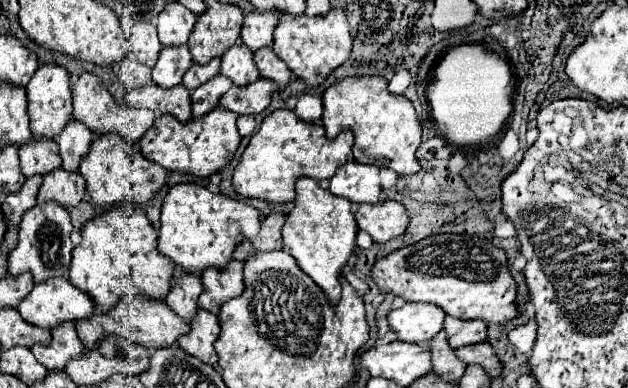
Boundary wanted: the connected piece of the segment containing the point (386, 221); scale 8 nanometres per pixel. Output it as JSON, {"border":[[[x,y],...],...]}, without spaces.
{"border":[[[383,201],[377,205],[359,205],[357,213],[359,229],[369,233],[375,243],[387,243],[405,233],[409,215],[397,201]]]}

